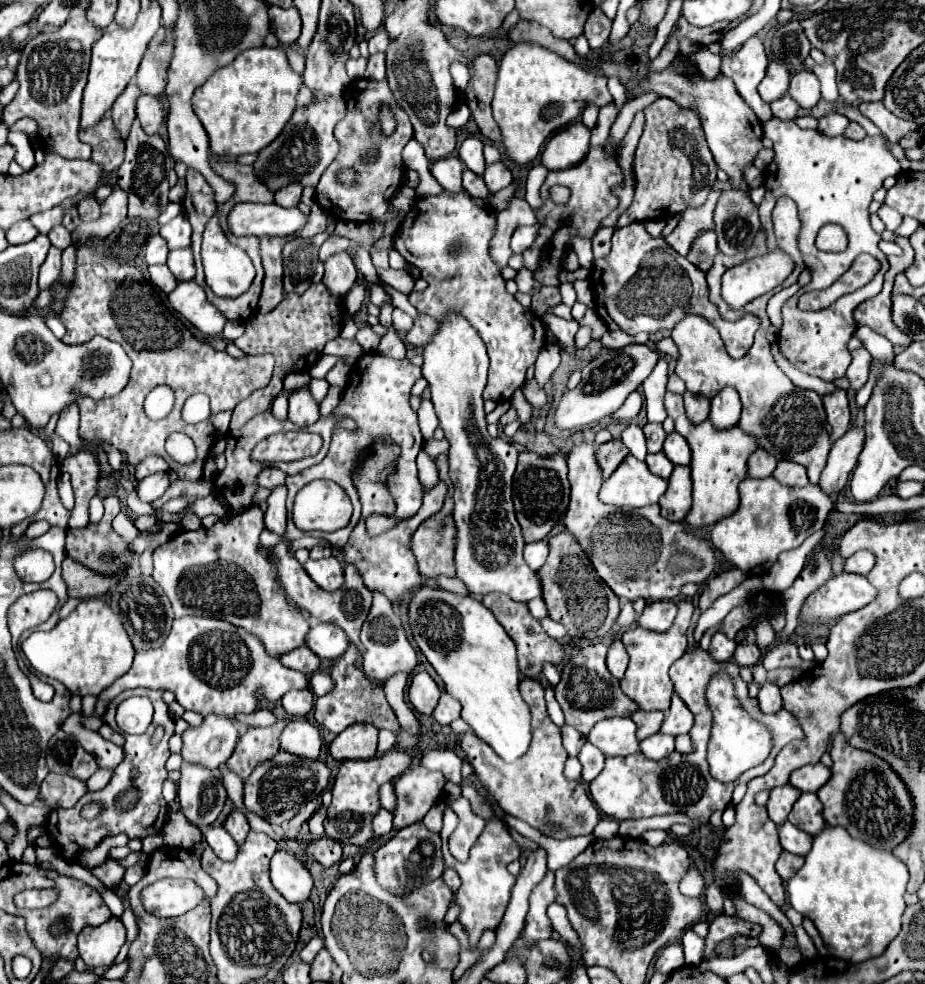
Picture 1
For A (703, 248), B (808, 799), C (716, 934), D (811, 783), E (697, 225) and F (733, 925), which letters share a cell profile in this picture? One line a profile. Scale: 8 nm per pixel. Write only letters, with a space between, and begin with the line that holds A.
A
B
C F
D
E

